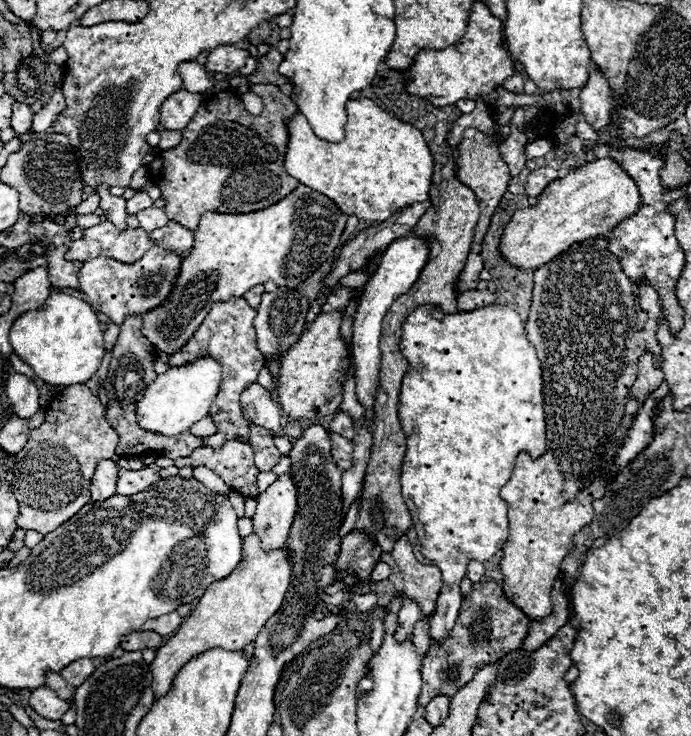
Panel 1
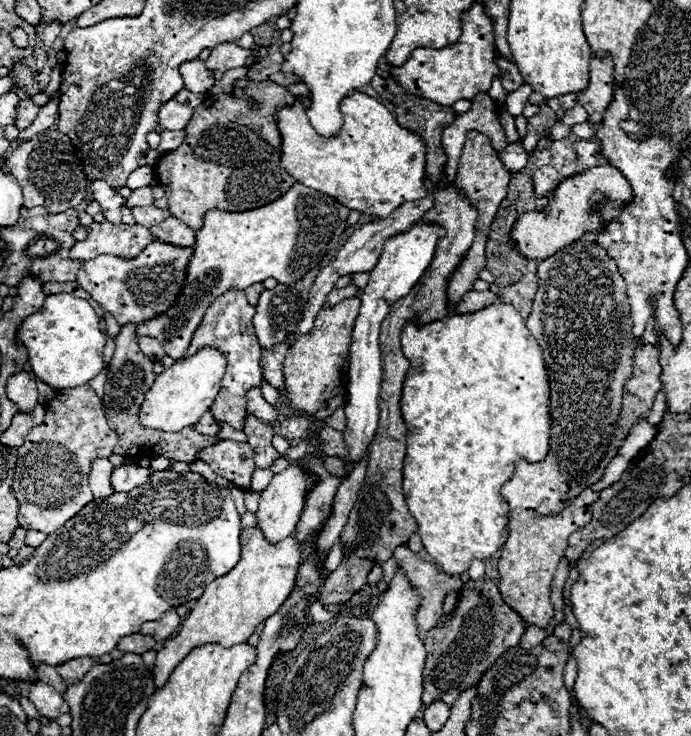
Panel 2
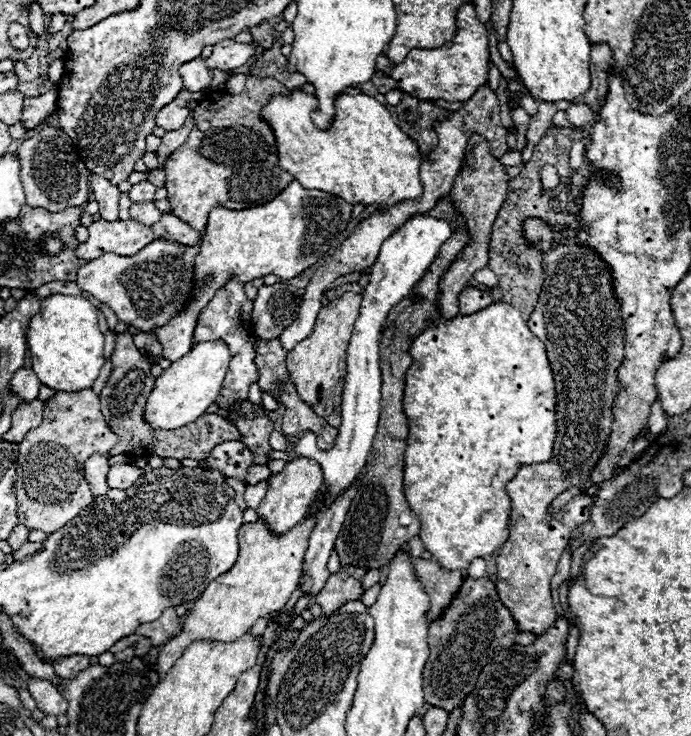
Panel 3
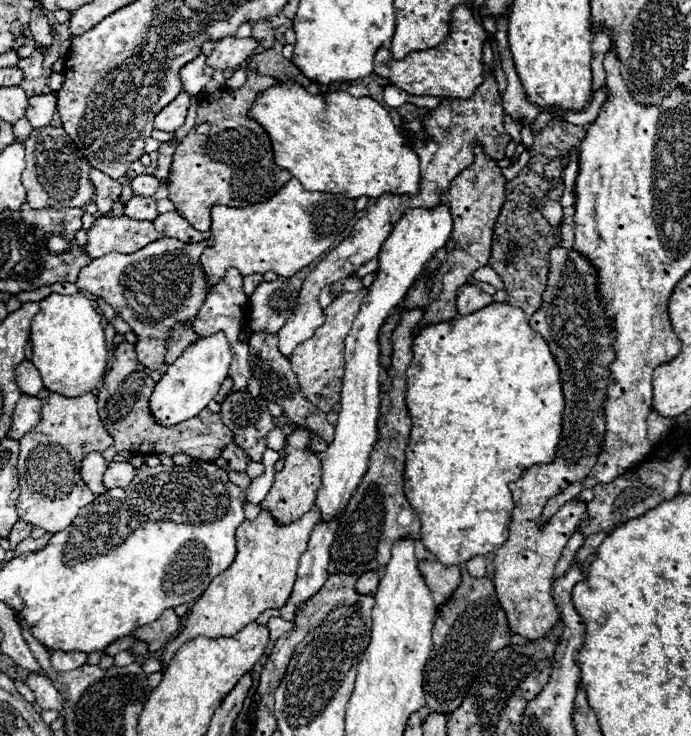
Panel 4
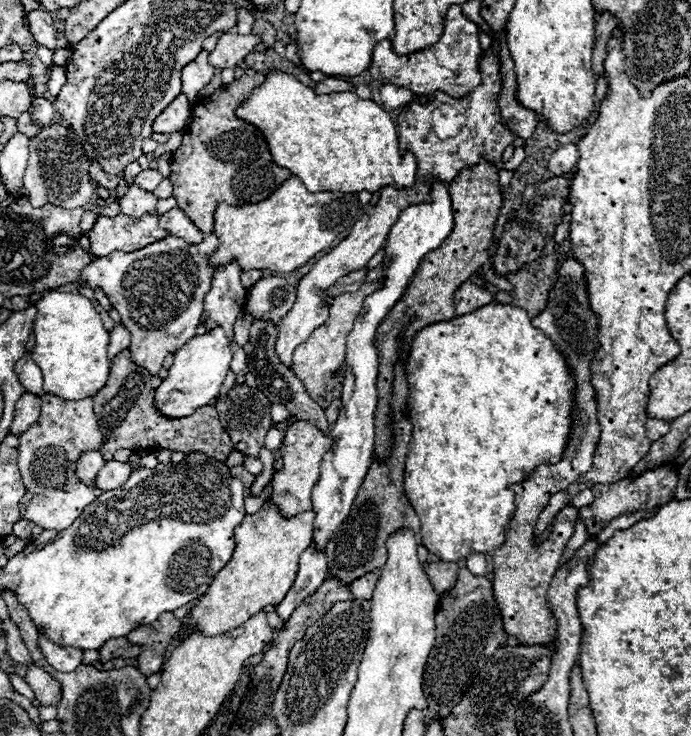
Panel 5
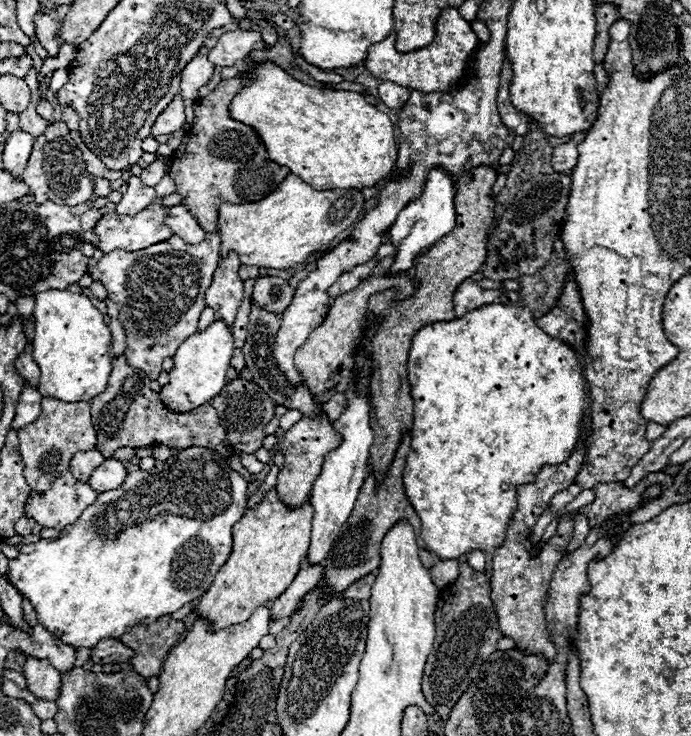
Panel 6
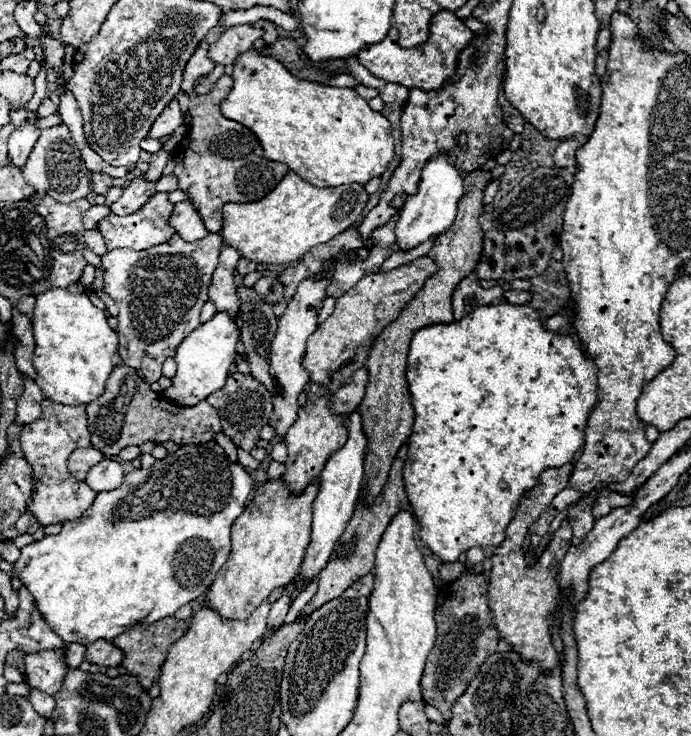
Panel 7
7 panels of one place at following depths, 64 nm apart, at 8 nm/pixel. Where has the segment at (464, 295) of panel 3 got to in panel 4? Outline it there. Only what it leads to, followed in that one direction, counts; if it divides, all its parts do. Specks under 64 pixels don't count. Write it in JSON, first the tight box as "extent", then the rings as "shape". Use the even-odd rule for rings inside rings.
{"extent":[456,284,492,316],"shape":[[[464,284],[458,288],[458,294],[456,294],[456,308],[458,308],[458,314],[464,316],[464,314],[472,314],[488,304],[492,304],[492,296],[482,292],[478,286],[474,284]]]}

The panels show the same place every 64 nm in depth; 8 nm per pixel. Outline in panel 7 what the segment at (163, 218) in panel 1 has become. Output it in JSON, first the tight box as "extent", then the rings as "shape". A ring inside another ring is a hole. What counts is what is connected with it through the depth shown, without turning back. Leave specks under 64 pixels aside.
{"extent":[112,178,156,216],"shape":[[[134,178],[128,186],[124,186],[124,194],[112,204],[112,212],[118,216],[126,216],[136,212],[156,190],[156,182],[148,182],[144,178]]]}

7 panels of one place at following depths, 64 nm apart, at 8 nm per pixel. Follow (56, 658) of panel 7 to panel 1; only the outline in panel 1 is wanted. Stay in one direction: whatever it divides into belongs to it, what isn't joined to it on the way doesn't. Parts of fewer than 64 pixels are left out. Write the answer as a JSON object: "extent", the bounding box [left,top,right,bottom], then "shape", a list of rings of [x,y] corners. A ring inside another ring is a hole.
{"extent":[28,686,70,720],"shape":[[[40,686],[40,688],[32,690],[28,704],[42,718],[48,718],[48,720],[60,720],[62,714],[70,708],[70,704],[66,700],[60,700],[60,696],[56,696],[56,692],[48,686]]]}

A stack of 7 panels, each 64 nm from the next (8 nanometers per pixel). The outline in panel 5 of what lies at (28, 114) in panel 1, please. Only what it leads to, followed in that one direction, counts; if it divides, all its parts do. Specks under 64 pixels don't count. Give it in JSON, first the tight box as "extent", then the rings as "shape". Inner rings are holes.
{"extent":[30,98,56,128],"shape":[[[34,98],[30,112],[32,112],[32,118],[36,120],[36,124],[40,124],[40,126],[46,128],[48,124],[52,124],[52,118],[54,118],[56,108],[54,108],[54,104],[52,104],[50,100],[46,100],[46,98]]]}

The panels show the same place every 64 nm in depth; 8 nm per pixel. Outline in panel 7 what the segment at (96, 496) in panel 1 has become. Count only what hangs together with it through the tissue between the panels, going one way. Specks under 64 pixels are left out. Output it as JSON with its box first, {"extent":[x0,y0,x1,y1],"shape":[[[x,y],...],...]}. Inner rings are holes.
{"extent":[68,448,104,480],"shape":[[[78,448],[68,458],[68,470],[78,480],[84,480],[88,474],[88,468],[92,468],[92,464],[98,464],[102,458],[104,458],[102,452],[98,452],[96,448]]]}

